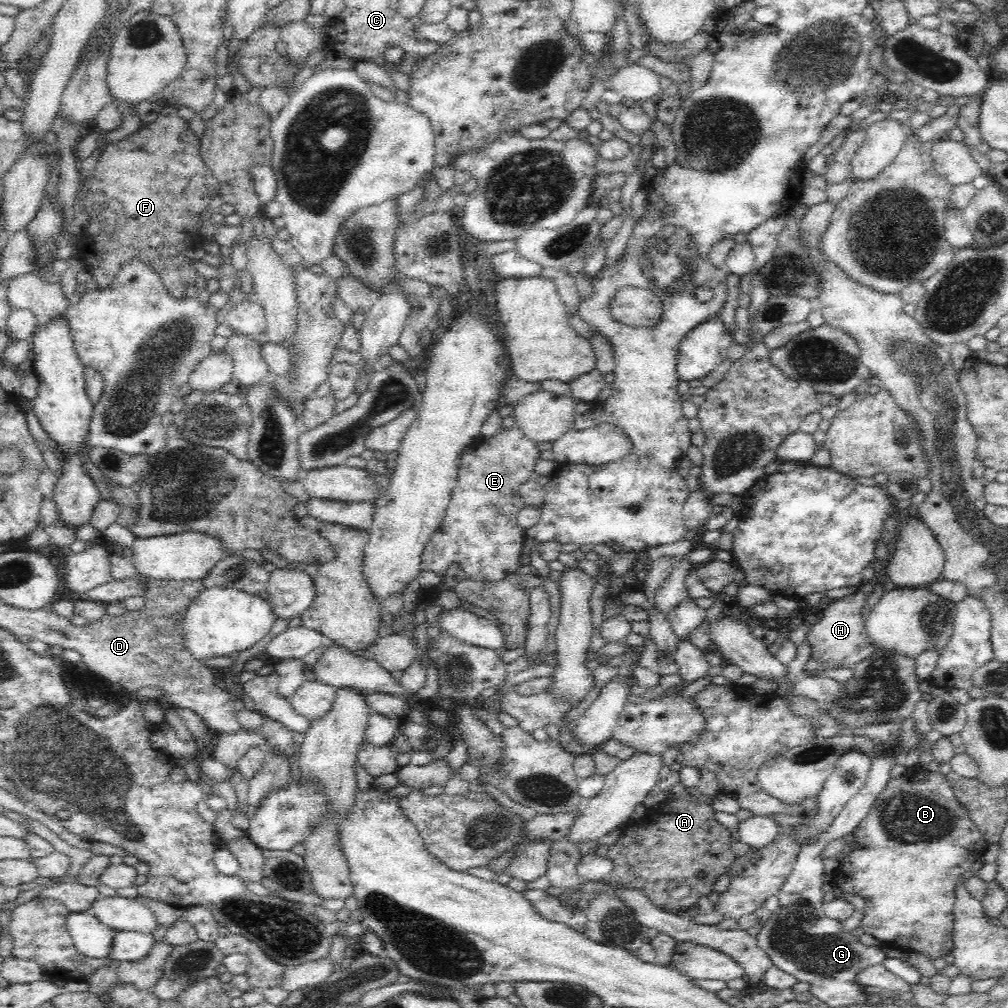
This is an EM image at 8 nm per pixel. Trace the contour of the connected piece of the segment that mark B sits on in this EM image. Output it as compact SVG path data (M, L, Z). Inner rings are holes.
M916 766L913 771L907 771L895 779L890 779L885 789L877 796L876 802L866 815L866 818L861 820L860 824L853 830L853 836L854 842L852 851L838 861L838 868L836 868L832 876L832 884L834 887L837 886L837 888L848 895L848 897L855 897L855 900L860 900L859 903L864 912L864 917L861 921L863 932L872 934L874 938L883 942L883 946L888 948L898 950L906 949L910 952L914 951L928 954L928 958L931 959L931 961L950 953L953 950L953 940L951 939L953 924L955 923L953 908L956 903L955 891L958 886L958 880L966 870L970 870L974 862L981 859L987 844L982 833L978 830L976 823L972 821L968 809L966 809L966 807L958 801L956 795L954 795L954 789L950 786L947 776Z

